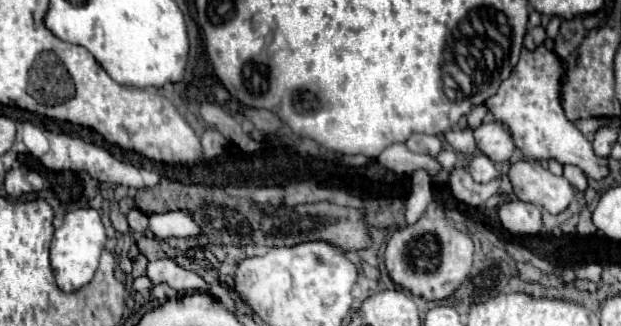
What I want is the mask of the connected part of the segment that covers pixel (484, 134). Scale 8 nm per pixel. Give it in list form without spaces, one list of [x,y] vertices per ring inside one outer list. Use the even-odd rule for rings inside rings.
[[[499,121],[479,125],[475,129],[475,141],[477,141],[477,147],[493,161],[507,161],[515,151],[511,133]]]

